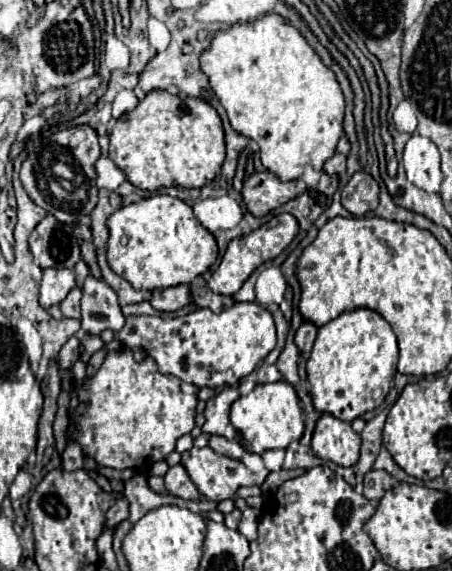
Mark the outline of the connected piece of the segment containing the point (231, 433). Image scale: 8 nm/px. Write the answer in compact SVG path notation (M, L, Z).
M226 387L220 393L216 393L212 399L208 399L206 409L204 409L206 423L202 425L202 431L210 435L222 435L226 439L234 439L236 431L228 419L228 413L230 413L230 405L238 397L240 393L236 387Z

